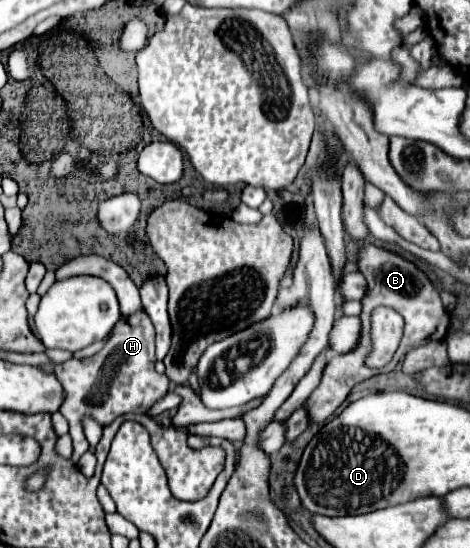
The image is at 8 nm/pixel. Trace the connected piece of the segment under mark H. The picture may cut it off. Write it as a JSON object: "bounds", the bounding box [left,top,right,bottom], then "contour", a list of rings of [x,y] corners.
{"bounds":[53,309,169,463],"contour":[[[145,309],[121,317],[99,353],[81,361],[69,359],[59,363],[53,367],[53,373],[67,391],[59,413],[69,421],[69,435],[73,437],[73,463],[77,463],[79,457],[89,449],[81,427],[83,415],[91,415],[101,425],[107,425],[123,413],[145,413],[169,391],[169,379],[155,371],[155,329]]]}

